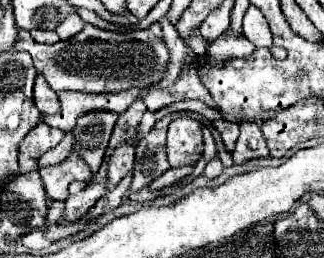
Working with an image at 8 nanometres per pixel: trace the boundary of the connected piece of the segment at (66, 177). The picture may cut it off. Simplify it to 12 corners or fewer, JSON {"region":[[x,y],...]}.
{"region":[[72,152],[38,170],[50,200],[66,200],[68,184],[92,172]]}

